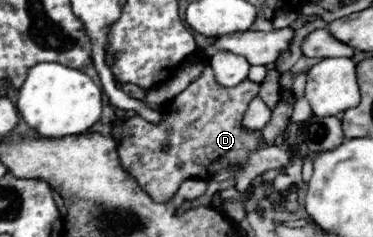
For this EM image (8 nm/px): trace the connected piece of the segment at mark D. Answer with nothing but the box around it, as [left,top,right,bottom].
[118,65,298,203]

